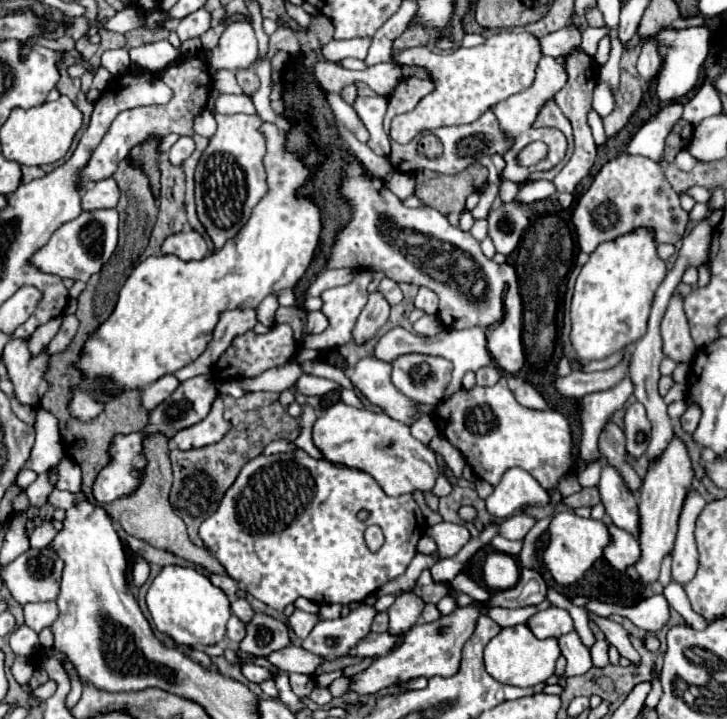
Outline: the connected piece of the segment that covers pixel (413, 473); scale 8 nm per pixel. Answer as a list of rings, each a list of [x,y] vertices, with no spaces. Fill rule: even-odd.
[[[343,401],[327,407],[325,413],[315,421],[313,443],[327,461],[369,473],[391,497],[413,491],[431,491],[435,479],[439,477],[435,453],[417,441],[409,433],[407,425],[387,417],[385,413],[349,407]]]

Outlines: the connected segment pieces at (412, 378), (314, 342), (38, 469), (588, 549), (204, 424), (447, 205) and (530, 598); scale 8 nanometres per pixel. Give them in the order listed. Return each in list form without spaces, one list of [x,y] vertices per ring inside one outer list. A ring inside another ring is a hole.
[[[407,353],[395,357],[391,365],[391,381],[405,397],[425,405],[437,405],[443,399],[451,381],[451,361],[423,353]]]
[[[359,273],[351,283],[323,291],[321,311],[329,317],[329,327],[321,335],[307,335],[303,345],[311,349],[327,349],[347,343],[361,309],[367,303],[369,281],[369,273]]]
[[[39,409],[35,419],[35,431],[37,439],[25,467],[33,469],[35,473],[43,473],[49,467],[57,465],[57,461],[63,457],[59,421],[55,421],[55,417],[51,417],[51,413],[47,413],[45,409]]]
[[[569,511],[557,513],[553,517],[553,521],[549,525],[549,535],[551,535],[551,539],[543,553],[543,561],[559,585],[571,585],[577,579],[581,579],[583,573],[587,569],[591,569],[597,559],[603,557],[603,549],[607,549],[607,545],[611,545],[611,533],[609,533],[609,527],[605,521],[583,519]]]
[[[225,397],[217,399],[217,401],[213,403],[213,407],[211,407],[211,413],[209,413],[203,421],[195,423],[195,425],[191,425],[191,427],[187,427],[187,429],[181,429],[181,431],[171,439],[171,443],[177,445],[177,447],[183,449],[183,451],[217,443],[217,441],[229,431],[229,421],[227,421],[225,415],[223,415],[223,413],[225,413],[225,407],[227,407]]]
[[[473,163],[459,175],[443,175],[435,171],[423,171],[417,175],[417,197],[425,201],[425,205],[435,207],[443,213],[451,225],[459,223],[459,213],[465,207],[465,199],[469,193],[479,191],[487,181],[487,167]]]
[[[521,567],[521,577],[515,587],[491,595],[491,605],[497,607],[529,607],[547,599],[547,585],[537,567]]]

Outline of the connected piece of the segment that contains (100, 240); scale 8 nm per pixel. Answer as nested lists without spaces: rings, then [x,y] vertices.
[[[115,209],[83,211],[77,219],[59,227],[49,239],[49,243],[31,257],[31,263],[43,273],[53,273],[59,275],[61,279],[69,277],[73,281],[77,279],[87,281],[93,273],[99,273],[99,269],[113,255],[117,247],[117,225],[119,225],[119,215]]]

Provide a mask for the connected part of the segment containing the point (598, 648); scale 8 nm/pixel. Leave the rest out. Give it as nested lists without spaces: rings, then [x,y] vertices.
[[[605,639],[597,641],[591,647],[591,659],[593,659],[595,667],[607,667],[609,665],[609,643]]]

